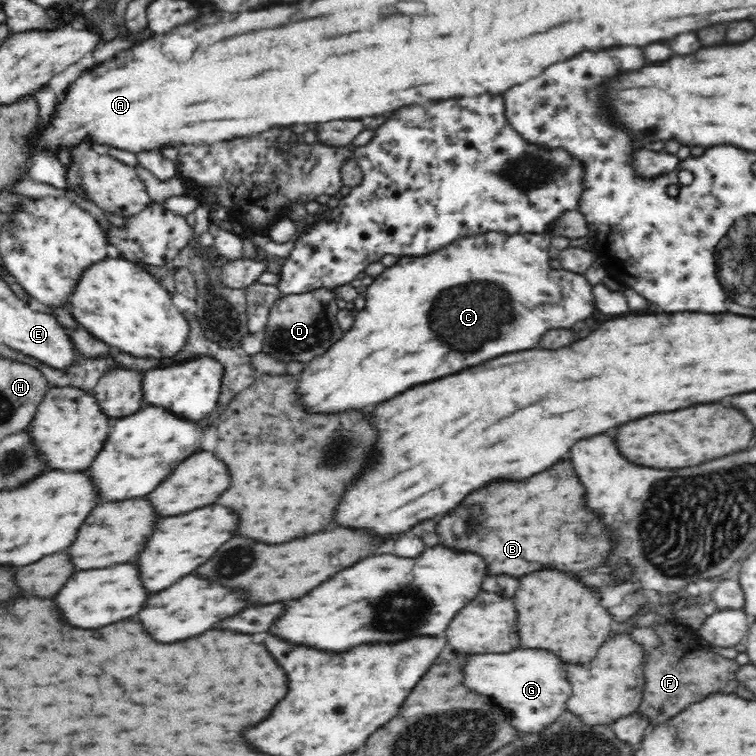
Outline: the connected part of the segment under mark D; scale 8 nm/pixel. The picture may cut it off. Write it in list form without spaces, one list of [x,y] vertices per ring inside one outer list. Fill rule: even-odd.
[[[326,288],[280,297],[269,310],[268,322],[261,334],[263,352],[285,363],[307,362],[326,352],[326,348],[343,334],[336,322],[339,308],[335,299],[336,296]]]

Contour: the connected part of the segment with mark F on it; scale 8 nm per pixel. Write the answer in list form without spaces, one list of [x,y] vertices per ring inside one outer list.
[[[676,618],[656,620],[650,627],[662,640],[662,646],[642,648],[642,698],[637,710],[642,718],[650,720],[650,726],[666,722],[670,716],[676,716],[694,700],[704,700],[716,692],[730,694],[736,690],[738,682],[734,674],[739,664],[700,647],[702,638],[698,630],[678,622]]]

